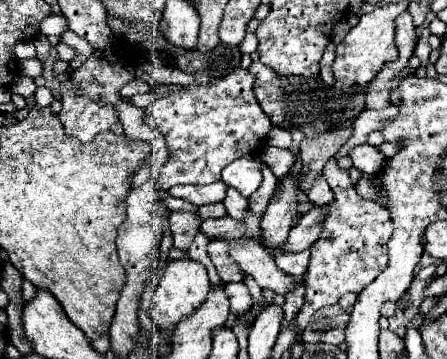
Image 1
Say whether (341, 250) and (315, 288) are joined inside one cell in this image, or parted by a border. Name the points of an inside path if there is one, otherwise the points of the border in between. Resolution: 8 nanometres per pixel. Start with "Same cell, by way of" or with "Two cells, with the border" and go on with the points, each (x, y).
Same cell, by way of (318, 259)

